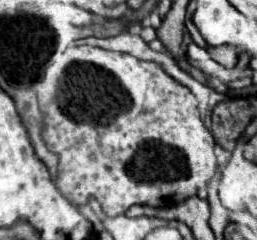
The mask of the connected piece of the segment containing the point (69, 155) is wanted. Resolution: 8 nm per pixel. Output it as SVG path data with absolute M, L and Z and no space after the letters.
M86 44L70 46L46 68L38 100L46 118L42 136L48 150L60 158L56 186L70 202L78 194L94 196L108 216L124 214L132 204L170 206L194 196L218 170L214 154L216 140L200 118L196 96L156 62Z

